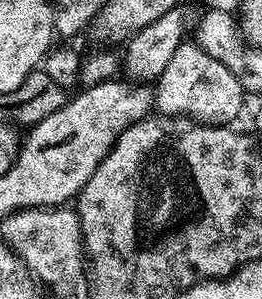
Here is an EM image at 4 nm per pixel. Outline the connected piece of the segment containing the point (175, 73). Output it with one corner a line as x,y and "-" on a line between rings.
183,43
176,47
168,67
158,76
154,89
157,112
172,117
189,117
199,123
223,127
234,123
242,109
244,85
239,74
228,71
224,63
212,59
196,43

